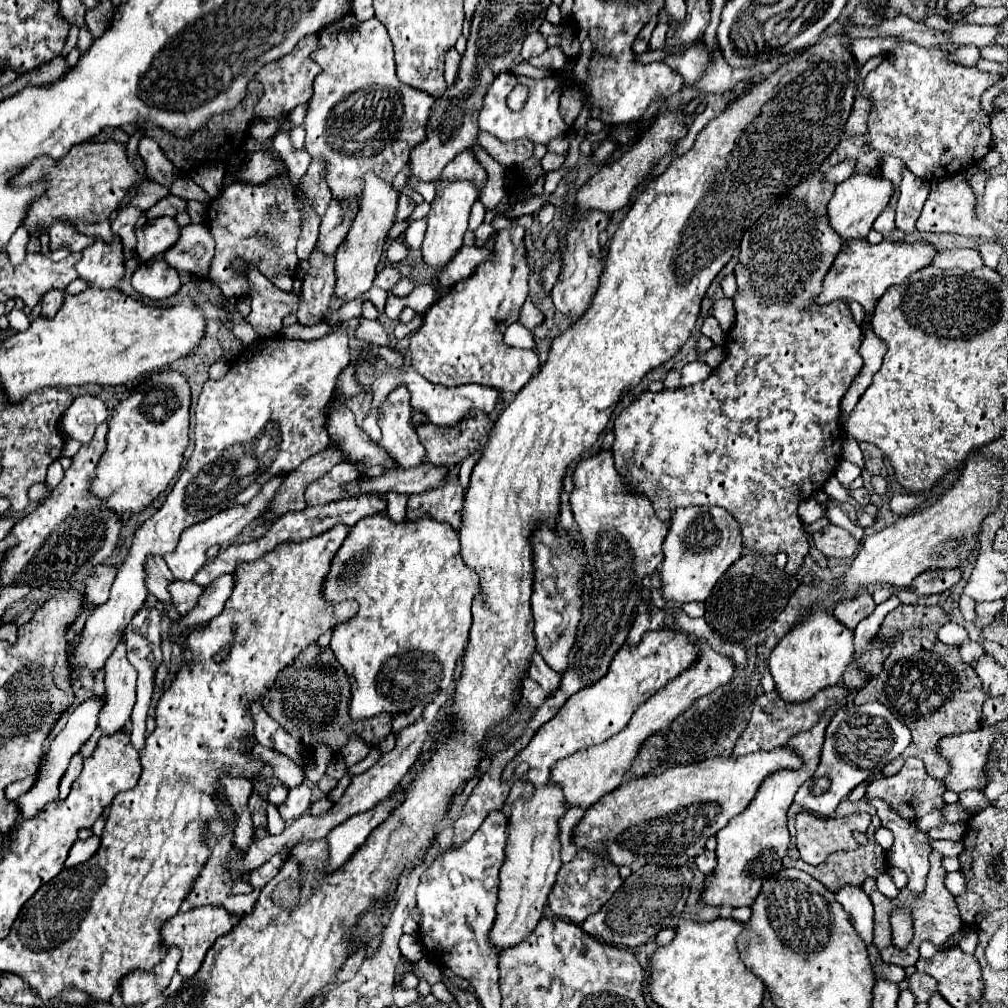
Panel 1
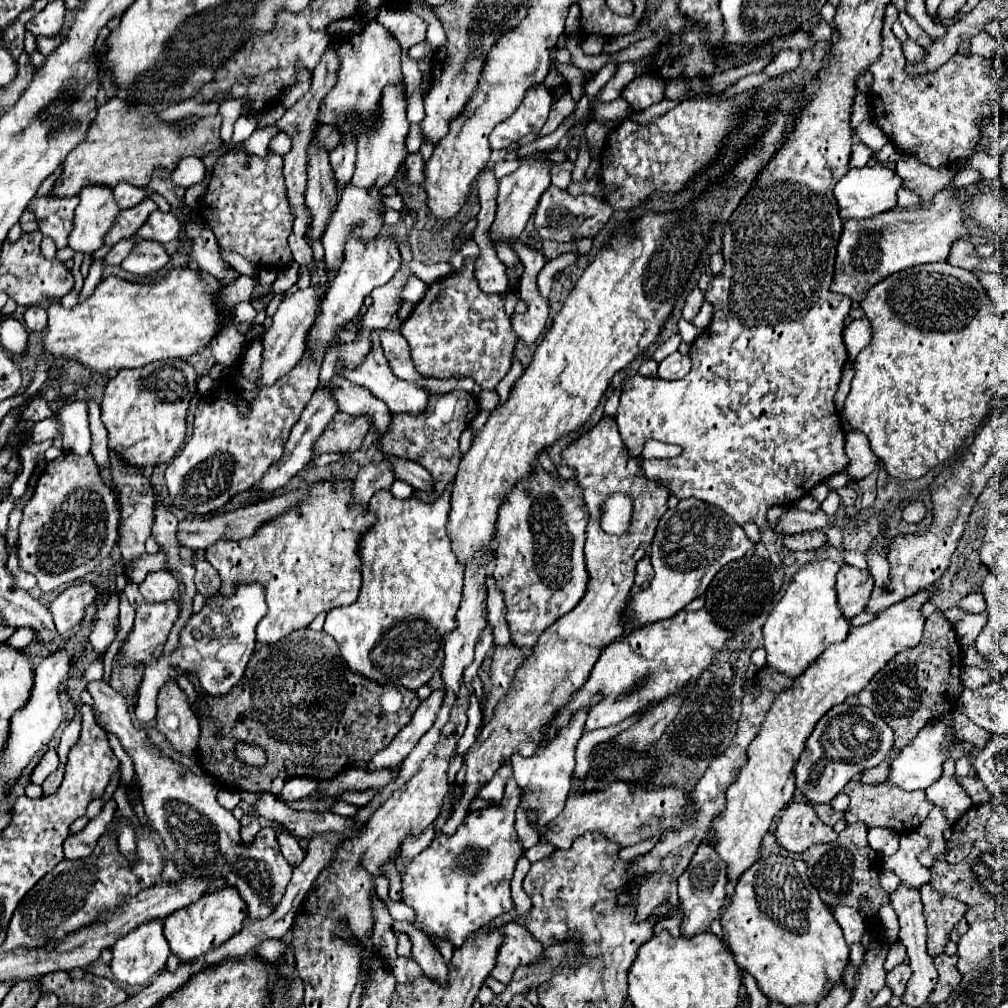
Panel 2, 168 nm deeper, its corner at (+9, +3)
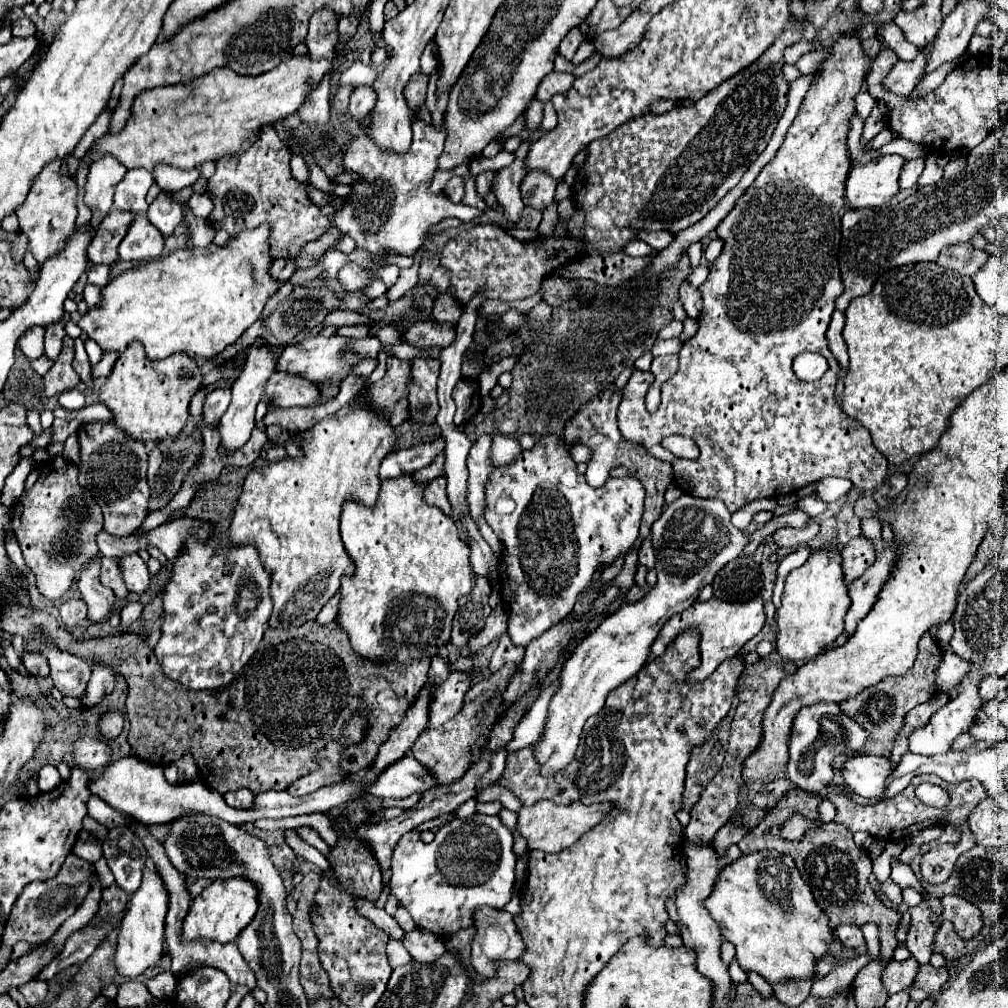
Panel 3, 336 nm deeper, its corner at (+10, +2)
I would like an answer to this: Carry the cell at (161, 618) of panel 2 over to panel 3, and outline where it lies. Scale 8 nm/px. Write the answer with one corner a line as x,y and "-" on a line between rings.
93,665
91,679
87,683
85,695
79,697
83,709
91,709
103,701
105,695
109,695
115,687
115,671
109,665

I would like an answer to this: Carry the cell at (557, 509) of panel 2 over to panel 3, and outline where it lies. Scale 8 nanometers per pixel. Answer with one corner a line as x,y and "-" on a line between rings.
553,433
543,435
543,437
533,445
533,449
529,449
529,451
523,449
509,465
505,465
505,467
495,467
495,469
491,471
491,475
489,475
487,485
485,485
485,501
487,501
487,507
485,507
485,513
483,513
483,515
485,515
487,525
493,529
493,533
495,533
495,535
499,537
499,541
503,543
503,557
501,557
501,565
499,565
499,583
503,583
501,597
503,597
503,603
507,605
507,609
509,609
509,637
511,637
511,641
513,641
515,645
521,645
521,647
529,645
529,641
537,639
541,633
545,633
545,631
547,631
549,627
553,627
555,623
567,619
567,617
571,615
571,611
573,611
577,593
579,593
581,589
585,589
585,585
589,585
589,581
593,579
593,575
595,575
601,567
613,563
621,553
627,553
627,551
633,547
633,543
635,543
635,539
637,539
637,535
639,535
639,523
641,523
641,515
643,515
643,497
645,497
645,489
643,489
641,481
635,479
635,477
623,477
623,479
609,479
609,481
605,481
601,487
591,487
591,485
587,485
585,477
577,473
577,465
575,465
575,461
571,459
571,453
569,453
571,447
573,447
573,443
567,445
561,437
557,437
557,435
553,435

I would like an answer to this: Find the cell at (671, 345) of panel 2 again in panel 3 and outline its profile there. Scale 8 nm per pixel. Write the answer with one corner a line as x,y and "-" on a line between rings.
673,319
661,333
659,333
659,339
671,339
671,337
679,337
679,333
681,333
681,329
683,329
683,323
681,321
677,321
677,319

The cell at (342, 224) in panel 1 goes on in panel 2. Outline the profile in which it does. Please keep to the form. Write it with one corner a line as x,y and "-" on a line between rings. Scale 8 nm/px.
338,144
330,154
330,166
336,180
336,188
344,188
352,180
356,160
356,144

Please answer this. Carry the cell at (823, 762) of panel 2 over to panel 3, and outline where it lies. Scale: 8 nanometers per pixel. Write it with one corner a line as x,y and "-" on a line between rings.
817,703
797,711
789,737
789,763
787,777
805,791
825,789
833,779
831,761
839,753
837,749
853,749
859,751
867,733
853,719
841,713
837,703

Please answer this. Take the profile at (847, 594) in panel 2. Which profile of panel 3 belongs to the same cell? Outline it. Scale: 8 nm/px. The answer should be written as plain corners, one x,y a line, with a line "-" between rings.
857,537
851,539
843,551
843,571
845,571
845,581
851,583
857,577
861,577
861,573
873,565
875,561
875,545
865,539
865,537

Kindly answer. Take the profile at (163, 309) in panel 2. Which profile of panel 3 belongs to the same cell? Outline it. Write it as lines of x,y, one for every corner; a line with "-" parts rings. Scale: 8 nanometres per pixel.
263,223
255,229
241,231
231,237
225,247
209,245
207,249
181,249
173,251
167,257
159,257
147,261
135,269
129,269
115,277
101,293
103,307
89,309
85,317
81,317
79,327
101,345
103,351
125,351
131,341
141,341
145,345
145,353
151,359
163,359
173,353
187,353
195,357
215,357
225,347
233,345
259,317
267,303
267,299
277,293
281,283
269,275
273,265
271,249
269,249
269,233
271,225

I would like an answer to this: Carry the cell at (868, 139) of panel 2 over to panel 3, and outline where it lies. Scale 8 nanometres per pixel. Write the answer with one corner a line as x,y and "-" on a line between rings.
868,91
860,92
855,97
855,109
857,109
857,113
861,115
861,119
865,119
869,113
871,113
871,109
875,107
875,99
868,93

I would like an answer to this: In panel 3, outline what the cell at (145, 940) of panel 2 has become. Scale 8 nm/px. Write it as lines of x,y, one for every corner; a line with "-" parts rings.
145,867
141,887
131,895
129,907
119,925
115,965
121,975
137,977
145,969
157,965
157,961
163,955
163,925
165,925
167,909
169,909
169,893
165,889
161,875
153,867

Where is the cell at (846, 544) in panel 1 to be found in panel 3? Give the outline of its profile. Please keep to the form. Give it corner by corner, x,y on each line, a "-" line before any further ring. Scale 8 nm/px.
809,519
807,525
801,529
777,529
773,533
773,541
777,547
793,551
807,545
817,533
819,533
819,525
815,523
815,519

